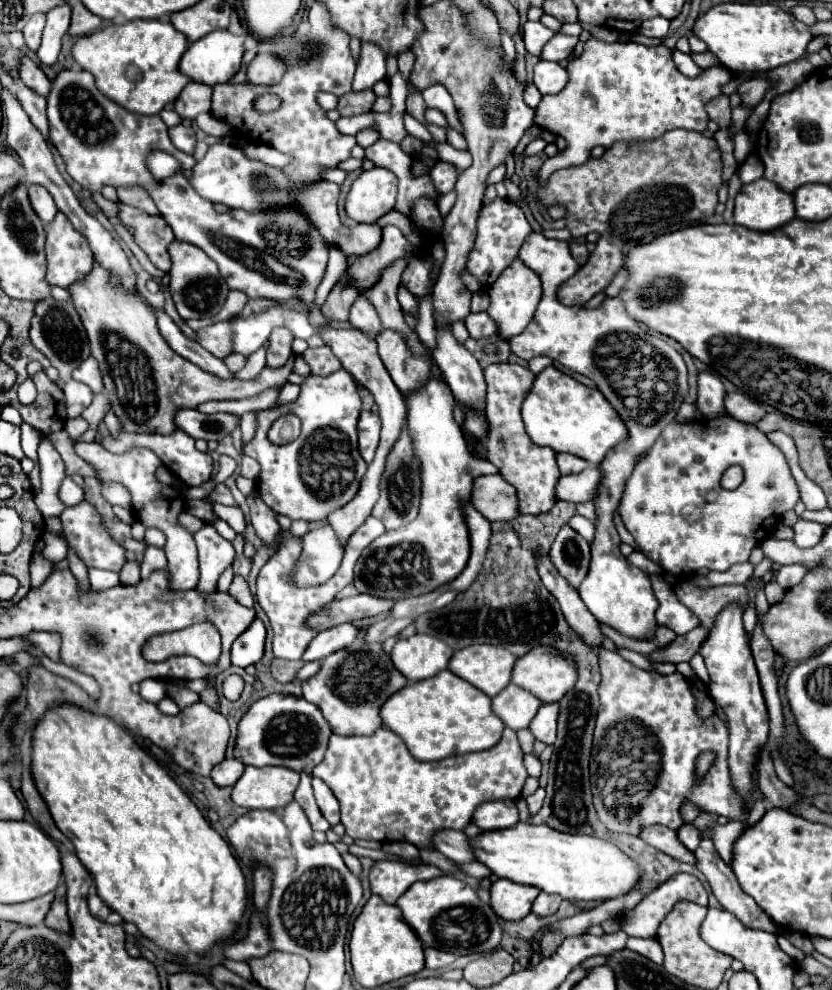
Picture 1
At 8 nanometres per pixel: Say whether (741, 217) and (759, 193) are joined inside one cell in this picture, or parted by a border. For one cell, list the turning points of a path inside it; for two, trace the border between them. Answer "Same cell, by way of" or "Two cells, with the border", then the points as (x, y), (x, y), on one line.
Same cell, by way of (754, 207)

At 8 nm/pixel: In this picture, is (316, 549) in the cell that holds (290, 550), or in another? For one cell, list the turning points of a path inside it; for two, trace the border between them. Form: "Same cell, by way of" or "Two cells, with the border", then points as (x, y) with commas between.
Two cells, with the border (301, 539), (301, 554), (298, 558), (298, 561), (295, 563), (295, 565), (293, 565), (293, 570), (290, 574), (291, 578)

